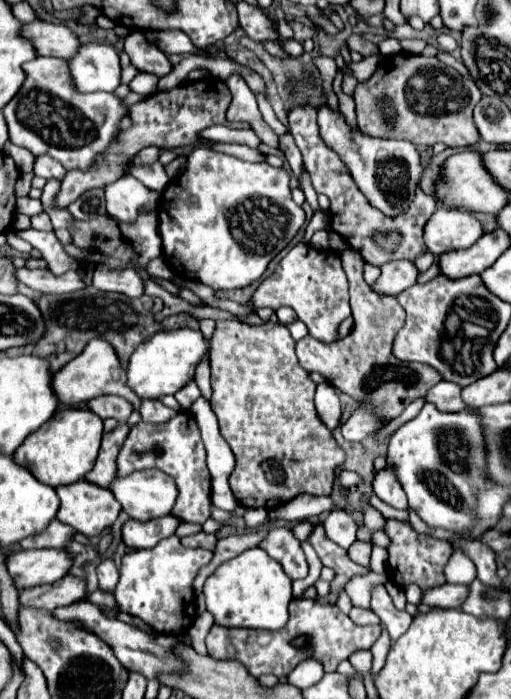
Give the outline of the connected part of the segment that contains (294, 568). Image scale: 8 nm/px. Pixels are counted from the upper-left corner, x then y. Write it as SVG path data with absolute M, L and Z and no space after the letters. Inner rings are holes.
M276 528L268 532L268 536L258 544L258 548L262 548L264 552L268 552L268 556L280 562L284 572L292 580L306 578L308 564L306 564L300 542L292 536L290 528Z

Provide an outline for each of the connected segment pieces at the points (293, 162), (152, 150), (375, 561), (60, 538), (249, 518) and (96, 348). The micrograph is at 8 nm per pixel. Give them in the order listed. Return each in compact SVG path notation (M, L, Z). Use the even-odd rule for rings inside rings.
M290 133L280 136L280 150L289 160L290 169L299 180L302 173L302 155Z
M150 146L150 148L144 148L144 150L142 150L142 152L140 152L140 154L138 154L138 156L136 156L132 162L134 162L134 164L154 162L154 160L158 158L158 154L160 154L160 152L158 152L158 148L156 148L156 146Z
M372 544L372 570L374 572L386 572L386 560L388 560L388 552L386 550L382 550L380 546L376 546L376 544Z
M54 518L52 524L48 524L48 528L40 532L40 536L24 538L20 540L20 546L22 548L66 548L68 542L72 540L72 534L76 534L76 530L68 528L66 524Z
M248 508L244 514L244 522L248 528L256 528L266 520L266 516L268 516L268 512L264 508Z
M92 338L80 356L70 360L62 370L58 370L54 374L52 386L54 386L54 392L56 392L58 400L64 406L78 406L78 404L82 404L90 398L96 398L96 396L116 394L116 396L122 396L122 398L130 400L135 410L140 407L141 399L128 388L126 372L120 366L116 350L112 348L112 344L104 342L104 338Z

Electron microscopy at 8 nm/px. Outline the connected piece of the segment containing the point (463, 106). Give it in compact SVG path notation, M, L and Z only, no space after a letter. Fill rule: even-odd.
M400 52L394 56L382 56L378 62L376 72L366 80L366 82L358 82L356 90L354 90L354 100L356 100L356 116L358 116L358 128L374 138L400 138L400 140L410 140L416 146L434 146L438 142L446 144L448 148L468 148L474 146L478 142L478 130L474 126L472 120L472 108L480 102L480 88L476 86L476 82L468 76L460 76L454 68L444 66L438 58L426 58L426 56L418 56L418 54L408 54L408 52ZM382 96L388 96L392 100L392 106L396 108L396 122L392 126L388 126L382 118L380 118L380 110L378 110L378 100Z

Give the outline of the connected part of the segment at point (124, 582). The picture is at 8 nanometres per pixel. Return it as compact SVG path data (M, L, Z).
M178 536L164 538L154 548L130 550L122 558L120 582L116 586L116 602L122 612L142 618L152 630L160 634L182 634L196 618L196 602L192 580L198 570L212 558L210 550L184 548Z

